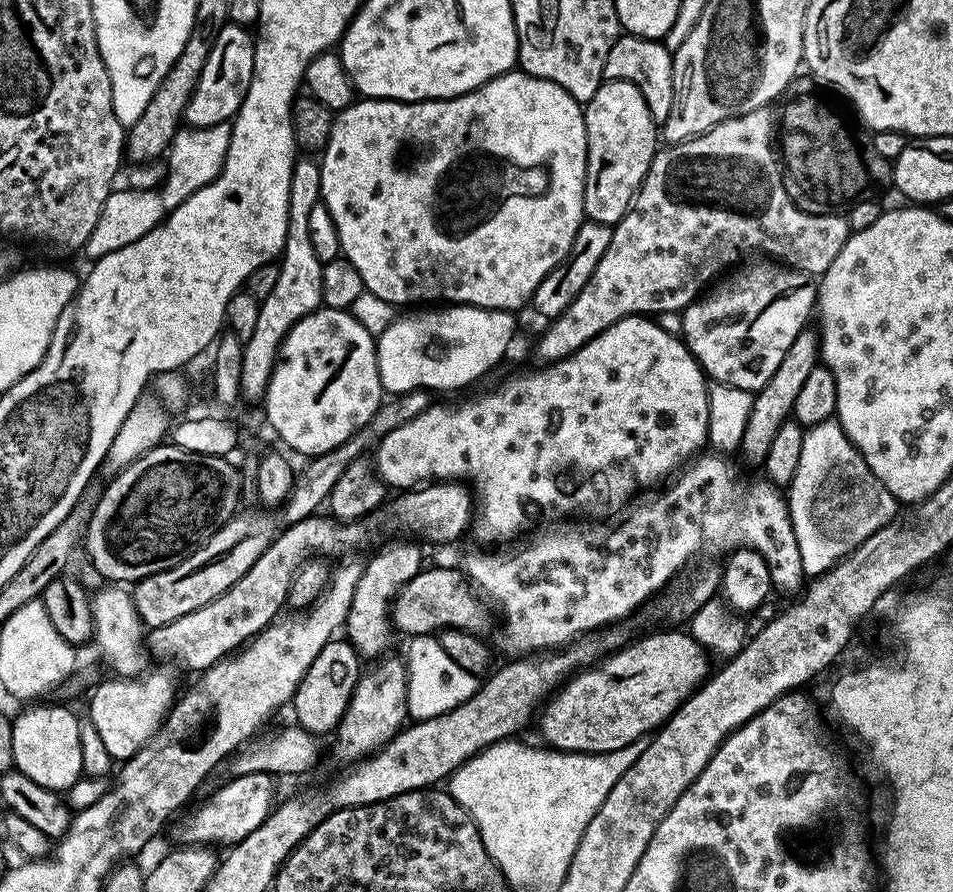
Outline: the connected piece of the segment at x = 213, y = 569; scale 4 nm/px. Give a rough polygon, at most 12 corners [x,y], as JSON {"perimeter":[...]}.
{"perimeter":[[237,511],[173,568],[135,581],[149,629],[206,606],[278,535]]}

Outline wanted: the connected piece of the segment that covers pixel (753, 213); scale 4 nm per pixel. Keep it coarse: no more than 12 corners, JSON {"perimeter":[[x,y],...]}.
{"perimeter":[[767,107],[661,147],[566,358],[683,313],[751,248],[819,277],[850,235],[788,197]]}

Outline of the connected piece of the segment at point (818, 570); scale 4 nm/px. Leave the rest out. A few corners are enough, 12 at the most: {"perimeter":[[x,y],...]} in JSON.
{"perimeter":[[835,418],[805,431],[786,495],[802,573],[898,515]]}

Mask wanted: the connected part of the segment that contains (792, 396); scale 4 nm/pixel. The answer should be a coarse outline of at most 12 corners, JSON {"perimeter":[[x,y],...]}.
{"perimeter":[[805,326],[770,382],[753,395],[738,447],[763,465],[774,434],[792,416],[820,338]]}

